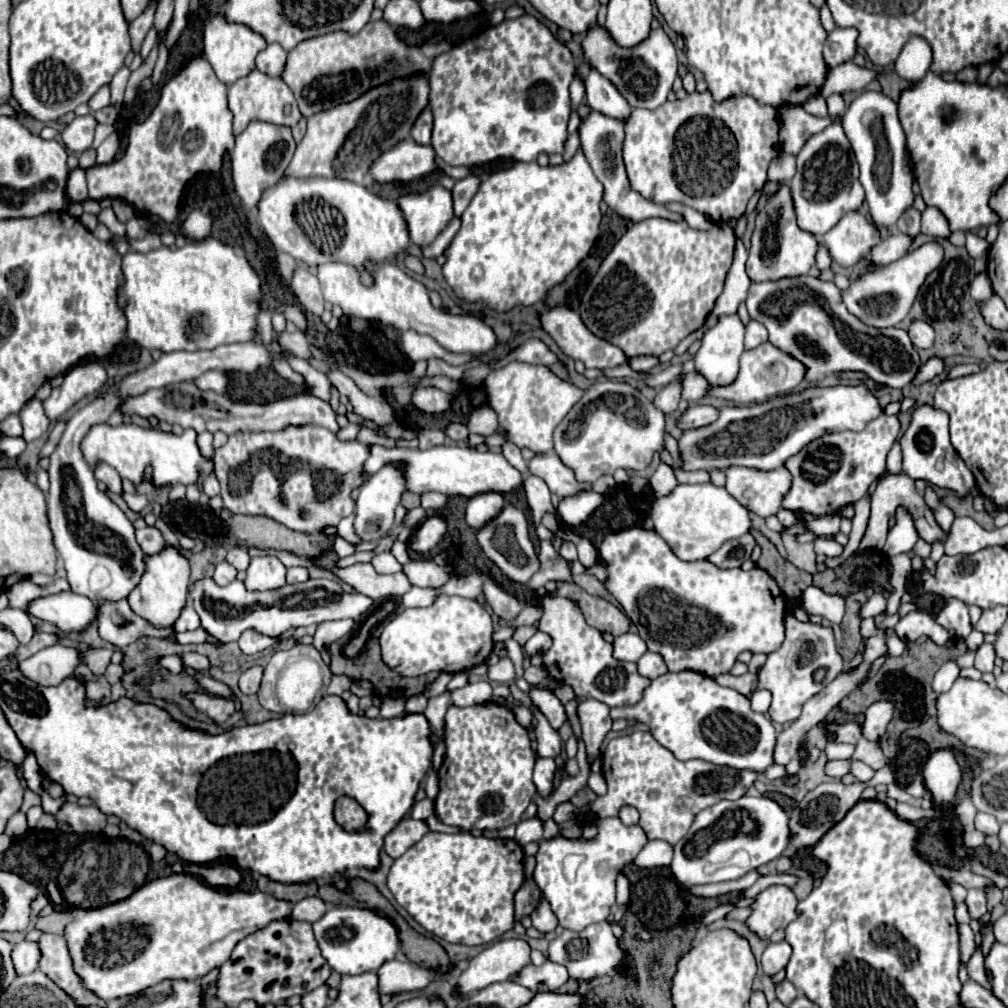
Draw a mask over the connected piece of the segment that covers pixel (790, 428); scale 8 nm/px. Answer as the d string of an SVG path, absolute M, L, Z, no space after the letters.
M867 384L807 388L799 394L787 394L751 406L725 406L719 418L703 428L683 430L679 444L681 470L727 470L729 466L747 466L755 470L775 470L803 446L823 434L843 430L863 430L867 422L881 414L875 394Z

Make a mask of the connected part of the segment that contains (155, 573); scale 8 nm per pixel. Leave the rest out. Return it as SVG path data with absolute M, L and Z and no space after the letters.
M167 546L163 552L159 552L159 556L147 556L147 572L143 574L141 584L129 594L129 606L151 626L171 628L187 602L189 580L189 560L177 554L173 546Z

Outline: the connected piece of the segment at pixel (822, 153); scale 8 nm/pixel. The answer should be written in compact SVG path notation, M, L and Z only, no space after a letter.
M831 124L815 134L797 154L797 172L791 180L795 212L799 228L815 236L831 230L847 212L859 210L865 202L863 186L859 184L859 164L841 124Z

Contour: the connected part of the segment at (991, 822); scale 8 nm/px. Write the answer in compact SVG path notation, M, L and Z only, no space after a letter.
M979 812L979 814L975 816L975 828L977 828L979 832L983 832L983 834L997 834L997 832L999 832L997 820L995 820L993 816L983 814L983 812Z

